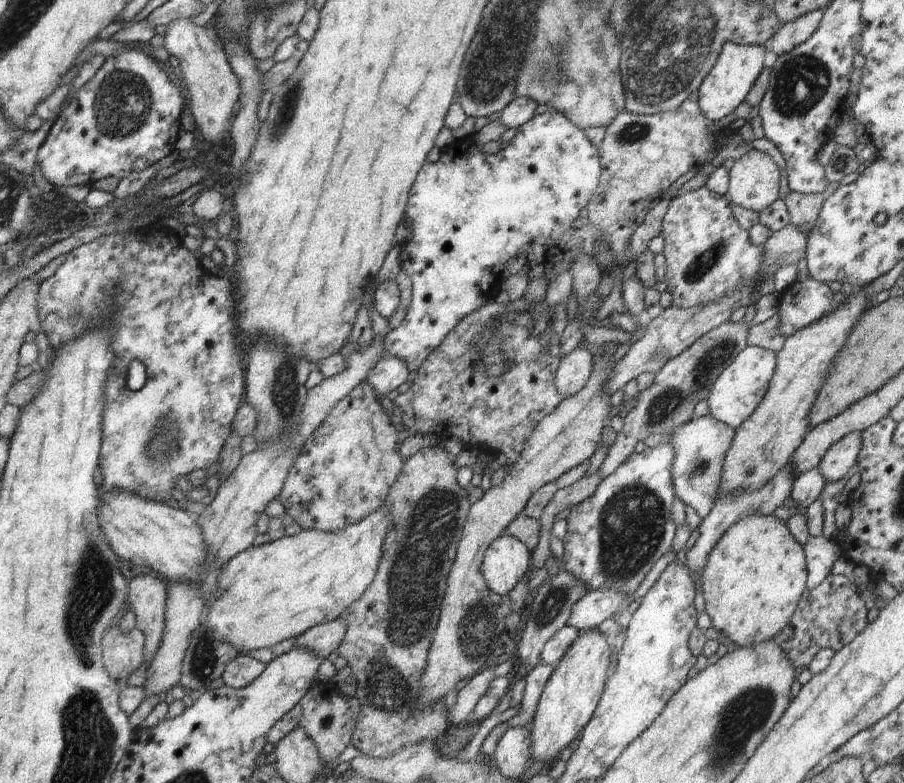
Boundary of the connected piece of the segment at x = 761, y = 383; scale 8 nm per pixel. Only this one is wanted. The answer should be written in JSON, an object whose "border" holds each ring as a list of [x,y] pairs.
{"border":[[[746,347],[711,383],[707,400],[709,414],[736,430],[755,411],[768,390],[777,363],[777,353],[760,347]]]}

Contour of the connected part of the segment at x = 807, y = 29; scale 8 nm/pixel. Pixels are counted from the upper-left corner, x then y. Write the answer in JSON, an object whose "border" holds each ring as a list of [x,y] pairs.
{"border":[[[818,9],[788,24],[781,25],[771,38],[772,44],[769,50],[773,50],[778,57],[788,54],[816,32],[822,17],[823,9]]]}

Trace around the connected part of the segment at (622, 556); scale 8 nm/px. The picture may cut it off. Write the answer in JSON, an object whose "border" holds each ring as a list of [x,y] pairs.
{"border":[[[666,439],[657,447],[634,452],[601,480],[592,496],[573,506],[565,518],[567,532],[563,539],[564,557],[559,564],[560,571],[571,574],[592,591],[613,589],[627,597],[632,596],[656,561],[669,551],[678,528],[671,515],[676,500],[671,477],[674,457],[675,448]]]}

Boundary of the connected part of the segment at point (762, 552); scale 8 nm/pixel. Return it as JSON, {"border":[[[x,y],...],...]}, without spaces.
{"border":[[[752,515],[744,517],[742,520],[734,523],[725,533],[719,538],[716,546],[708,555],[706,566],[701,574],[702,592],[705,600],[705,612],[708,613],[712,626],[716,628],[727,640],[732,640],[734,644],[740,648],[754,646],[764,641],[773,639],[779,632],[790,622],[794,611],[796,610],[798,601],[801,599],[802,593],[807,589],[807,564],[803,546],[792,538],[788,527],[783,521],[779,521],[774,515]]]}

